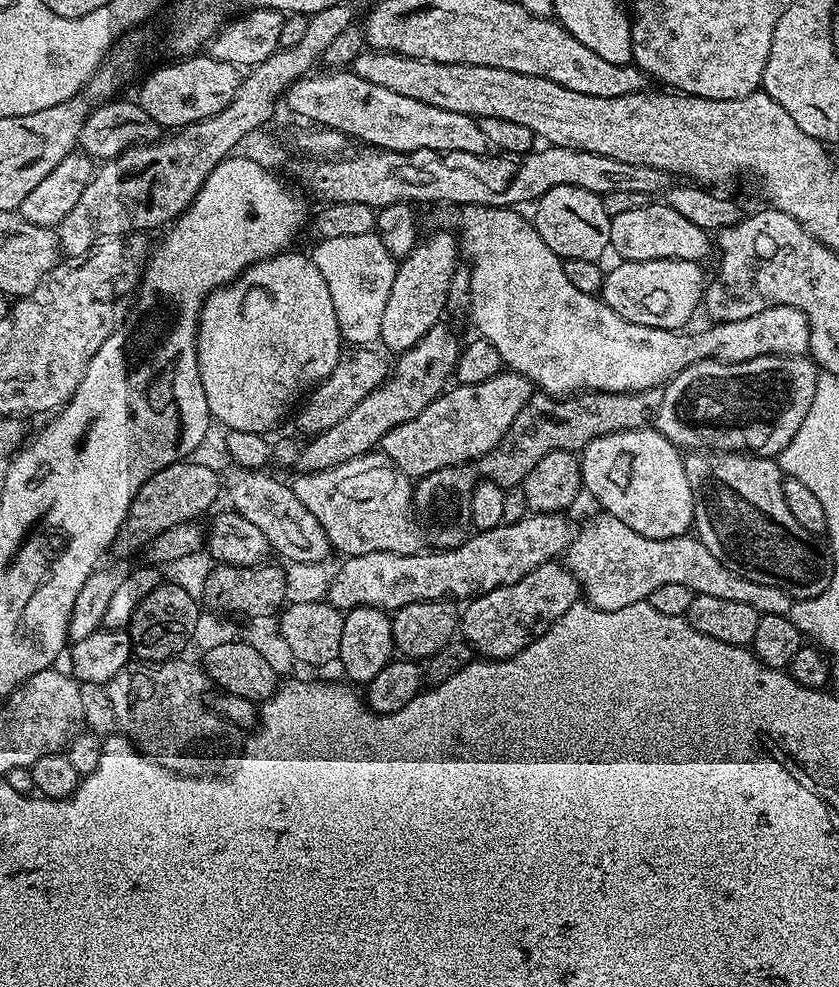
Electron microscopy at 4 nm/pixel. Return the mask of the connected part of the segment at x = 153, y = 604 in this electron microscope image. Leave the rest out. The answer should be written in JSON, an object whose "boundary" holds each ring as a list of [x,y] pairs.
{"boundary":[[[169,582],[161,583],[160,587],[150,594],[138,606],[132,623],[126,631],[129,633],[133,655],[143,663],[160,663],[178,655],[194,637],[194,624],[198,620],[202,608],[197,597],[191,591],[180,588]]]}

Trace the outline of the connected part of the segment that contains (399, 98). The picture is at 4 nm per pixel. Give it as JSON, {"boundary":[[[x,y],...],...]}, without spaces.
{"boundary":[[[328,70],[324,73],[325,76],[304,76],[287,90],[286,105],[304,122],[333,128],[353,141],[361,140],[361,145],[384,148],[388,152],[462,150],[484,154],[489,151],[488,139],[486,134],[482,134],[477,117],[426,106],[426,102],[418,102],[418,98],[406,98],[406,94],[394,94],[394,90],[386,90],[386,86],[374,86],[374,82],[358,78],[351,70]]]}

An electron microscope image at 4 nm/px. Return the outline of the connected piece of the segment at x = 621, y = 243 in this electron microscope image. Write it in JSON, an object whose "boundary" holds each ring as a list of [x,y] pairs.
{"boundary":[[[649,202],[638,210],[626,210],[626,214],[613,216],[610,226],[610,248],[620,255],[621,261],[684,259],[704,262],[708,256],[708,240],[709,233],[682,218],[682,214],[670,210],[663,202]]]}

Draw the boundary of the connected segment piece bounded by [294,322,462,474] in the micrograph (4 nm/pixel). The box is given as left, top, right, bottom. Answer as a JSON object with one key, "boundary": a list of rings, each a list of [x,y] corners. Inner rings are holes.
{"boundary":[[[435,324],[418,343],[410,346],[410,350],[399,353],[397,360],[400,361],[394,364],[394,371],[388,379],[362,398],[362,402],[358,402],[358,406],[354,406],[342,422],[330,426],[330,430],[315,433],[309,439],[312,441],[301,447],[294,465],[295,471],[303,474],[342,466],[342,462],[350,462],[350,458],[373,451],[381,438],[394,430],[394,426],[402,426],[402,422],[418,418],[418,414],[422,414],[422,410],[426,410],[426,406],[430,406],[430,402],[434,402],[449,387],[460,358],[462,340],[446,324]]]}

